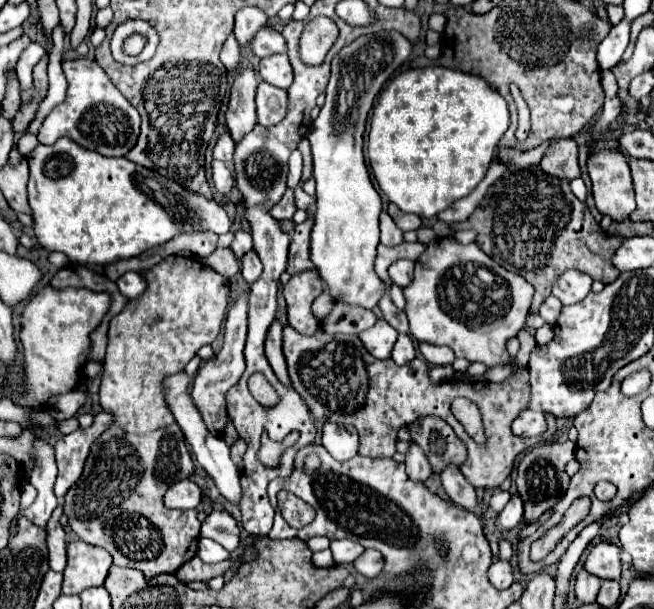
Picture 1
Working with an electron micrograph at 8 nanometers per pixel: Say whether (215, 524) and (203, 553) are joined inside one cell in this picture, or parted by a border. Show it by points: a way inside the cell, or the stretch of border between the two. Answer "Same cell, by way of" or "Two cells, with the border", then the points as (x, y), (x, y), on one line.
Two cells, with the border (201, 537), (213, 539), (214, 541), (216, 541), (216, 543), (222, 545), (224, 549), (227, 549), (231, 553)

